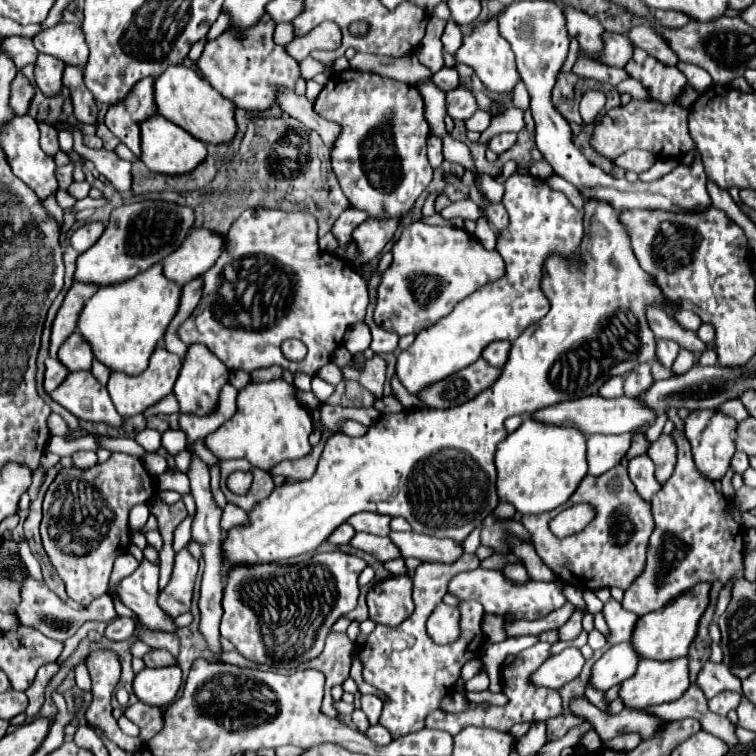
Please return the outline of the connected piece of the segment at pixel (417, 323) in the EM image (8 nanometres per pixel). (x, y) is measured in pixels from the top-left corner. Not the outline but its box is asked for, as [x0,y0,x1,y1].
[375,221,505,335]

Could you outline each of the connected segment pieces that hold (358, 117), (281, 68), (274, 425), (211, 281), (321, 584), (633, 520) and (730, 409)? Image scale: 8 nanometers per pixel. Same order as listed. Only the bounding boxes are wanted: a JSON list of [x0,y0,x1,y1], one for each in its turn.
[[315,69,433,217],[197,21,299,111],[203,379,311,471],[179,209,369,375],[221,551,367,669],[521,465,653,591],[718,399,750,422]]

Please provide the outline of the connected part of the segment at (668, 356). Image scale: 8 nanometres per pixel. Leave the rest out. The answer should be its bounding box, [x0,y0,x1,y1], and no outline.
[655,341,681,369]

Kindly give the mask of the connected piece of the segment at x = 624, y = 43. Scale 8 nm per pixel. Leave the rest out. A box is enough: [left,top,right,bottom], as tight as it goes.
[597,31,635,67]

